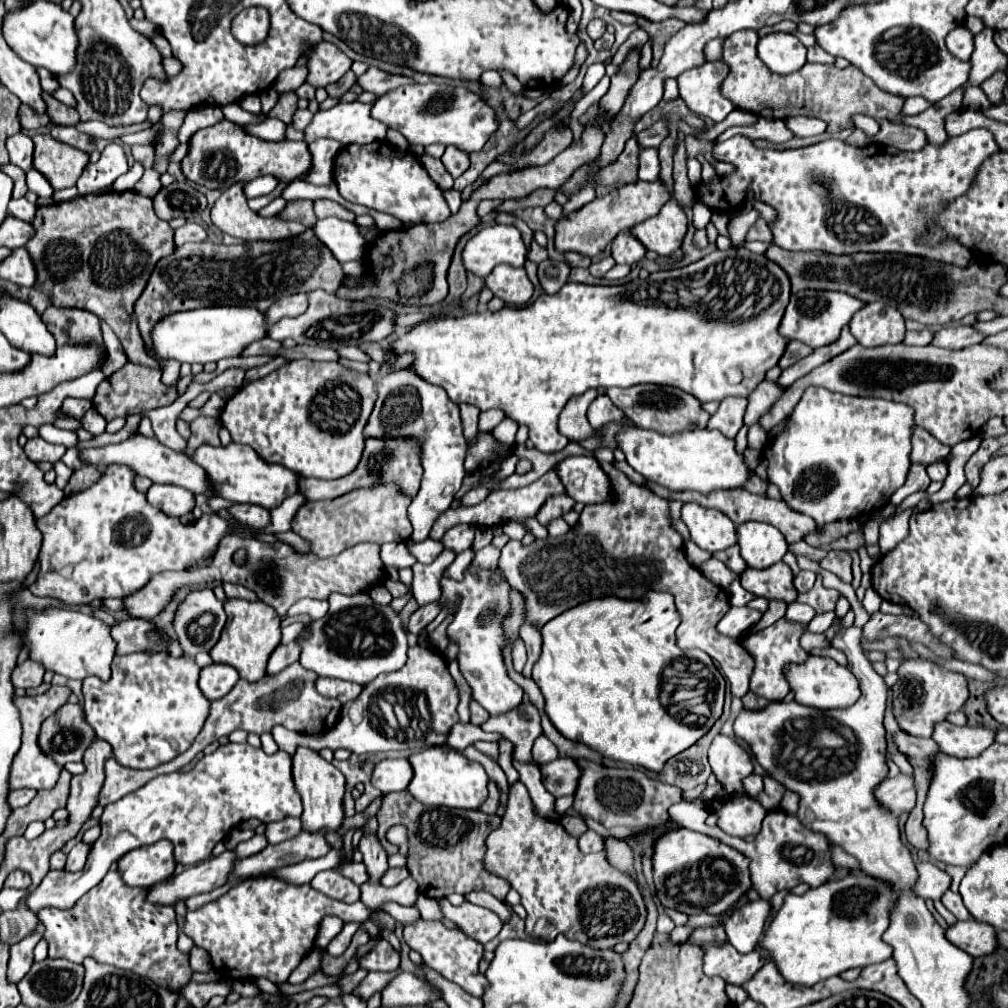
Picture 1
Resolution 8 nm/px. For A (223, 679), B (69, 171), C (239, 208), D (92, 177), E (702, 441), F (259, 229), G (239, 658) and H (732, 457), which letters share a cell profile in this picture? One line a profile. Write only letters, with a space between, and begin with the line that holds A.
A
B
C F
D
E H
G

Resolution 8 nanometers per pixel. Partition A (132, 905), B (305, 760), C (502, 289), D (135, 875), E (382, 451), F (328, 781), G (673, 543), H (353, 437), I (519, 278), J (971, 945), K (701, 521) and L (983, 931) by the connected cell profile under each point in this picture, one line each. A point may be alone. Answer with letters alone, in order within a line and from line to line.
A
B F
C I
D
E
G
H
J L
K

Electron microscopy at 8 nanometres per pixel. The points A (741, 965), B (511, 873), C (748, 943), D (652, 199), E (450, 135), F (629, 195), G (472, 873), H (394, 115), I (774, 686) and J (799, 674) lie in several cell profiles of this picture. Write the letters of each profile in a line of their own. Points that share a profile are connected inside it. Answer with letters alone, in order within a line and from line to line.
A
B
C
D F
E H
G
I
J

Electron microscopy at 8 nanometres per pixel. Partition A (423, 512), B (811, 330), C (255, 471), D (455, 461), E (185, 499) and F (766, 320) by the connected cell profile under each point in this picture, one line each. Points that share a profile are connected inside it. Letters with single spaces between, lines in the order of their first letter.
A D
B
C
E
F

